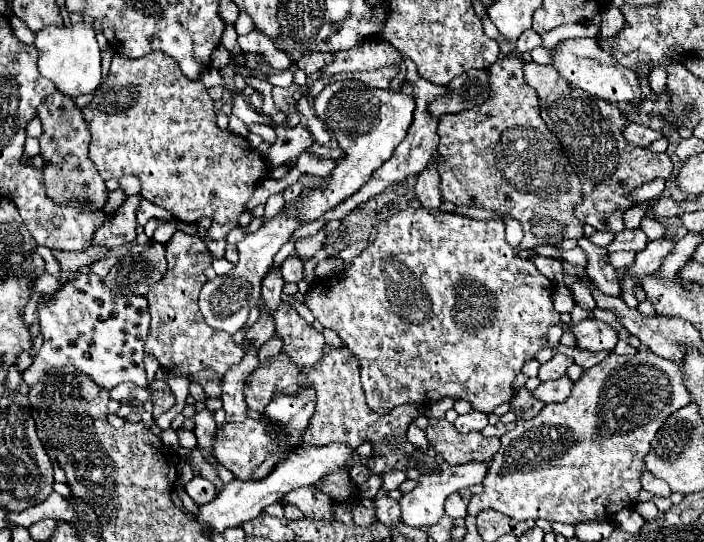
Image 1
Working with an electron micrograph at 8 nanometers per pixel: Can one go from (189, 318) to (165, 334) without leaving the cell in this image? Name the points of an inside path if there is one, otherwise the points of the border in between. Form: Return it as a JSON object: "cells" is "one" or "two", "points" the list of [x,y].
{"cells":"one","points":[[175,325]]}

